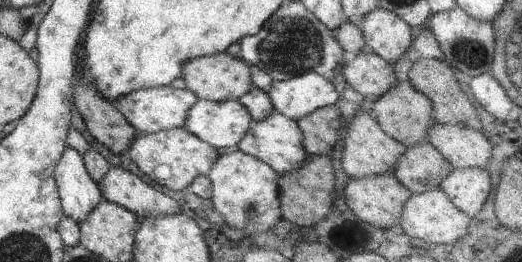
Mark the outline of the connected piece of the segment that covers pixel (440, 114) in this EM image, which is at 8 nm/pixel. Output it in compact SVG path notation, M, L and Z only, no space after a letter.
M427 57L419 58L411 70L409 70L408 82L411 82L416 91L428 96L432 102L434 119L439 124L465 124L474 131L482 132L483 125L475 102L467 98L467 94L461 90L461 86L455 79L451 66L447 62L430 59Z

